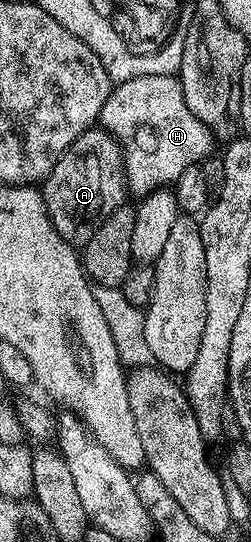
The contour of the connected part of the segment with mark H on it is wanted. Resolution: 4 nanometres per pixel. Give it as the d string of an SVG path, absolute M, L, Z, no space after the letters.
M174 75L135 76L126 82L116 83L116 85L110 89L109 95L107 96L107 104L103 104L103 112L101 113L99 122L103 129L105 129L106 132L121 145L121 155L125 157L125 184L130 195L137 194L136 196L144 196L151 194L156 190L164 190L172 187L182 176L185 168L189 168L191 165L198 165L204 162L206 158L210 157L212 150L209 149L215 145L213 133L198 120L195 116L195 112L191 112L191 108L187 108L187 100L181 91L180 81L178 81Z

